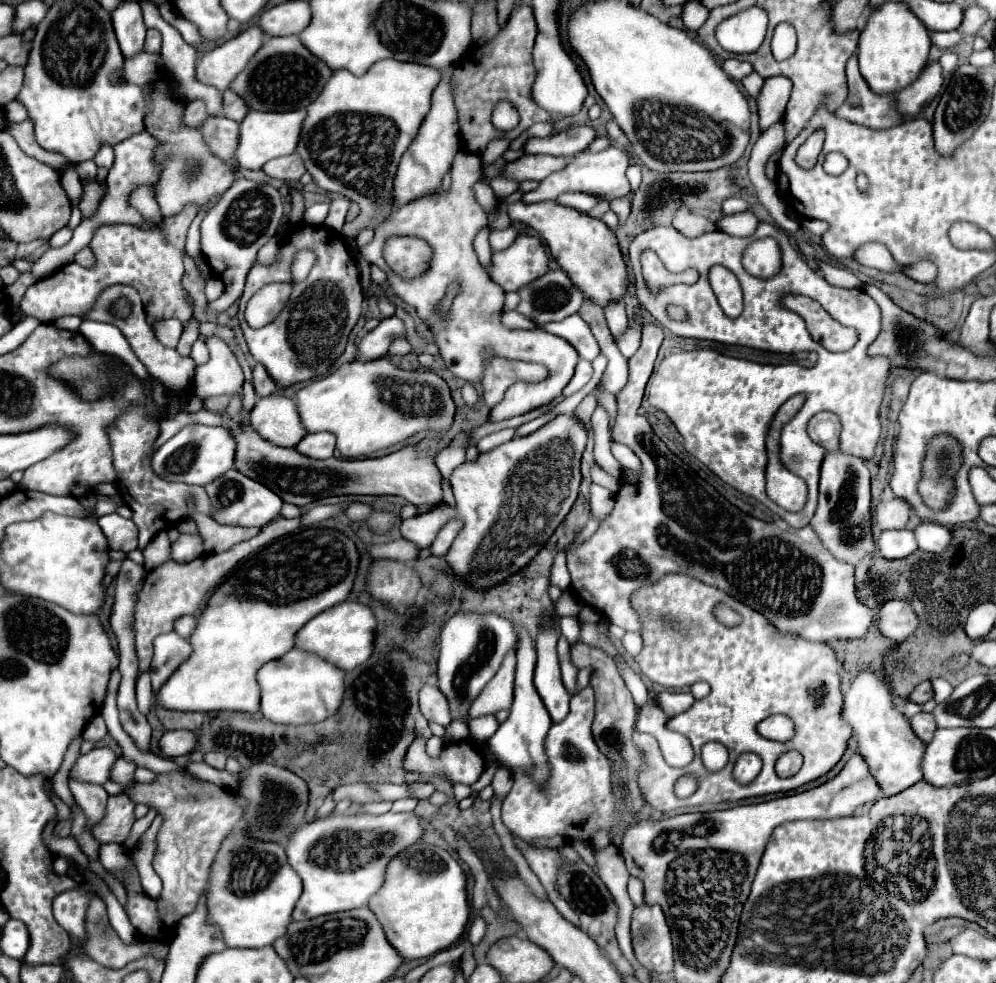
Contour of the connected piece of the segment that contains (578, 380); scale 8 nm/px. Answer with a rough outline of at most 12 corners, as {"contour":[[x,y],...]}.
{"contour":[[578,361],[572,381],[564,389],[564,397],[576,393],[592,379],[592,363]]}

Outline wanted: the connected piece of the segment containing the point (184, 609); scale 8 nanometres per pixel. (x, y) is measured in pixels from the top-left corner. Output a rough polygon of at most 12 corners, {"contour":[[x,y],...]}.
{"contour":[[278,517],[256,537],[146,575],[134,613],[140,671],[154,637],[198,615],[250,553],[302,527]]}

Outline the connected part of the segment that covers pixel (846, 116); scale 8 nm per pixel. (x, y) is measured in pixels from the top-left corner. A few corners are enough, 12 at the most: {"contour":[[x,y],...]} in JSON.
{"contour":[[848,59],[848,97],[834,113],[870,129],[902,121],[894,95],[876,95]]}

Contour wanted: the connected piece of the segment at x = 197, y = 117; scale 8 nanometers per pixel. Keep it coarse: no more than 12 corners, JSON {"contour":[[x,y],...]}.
{"contour":[[202,101],[188,103],[182,115],[186,127],[198,127],[206,117]]}

